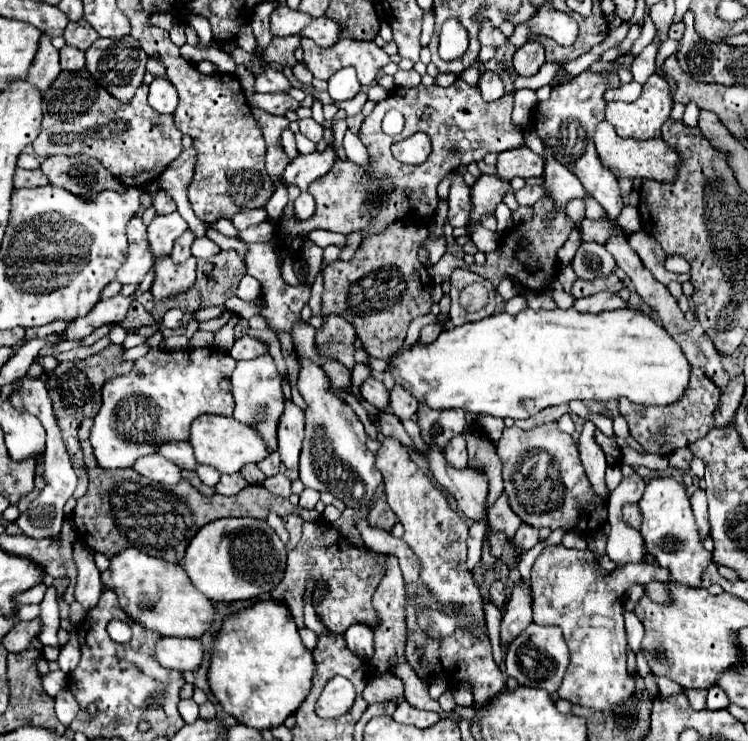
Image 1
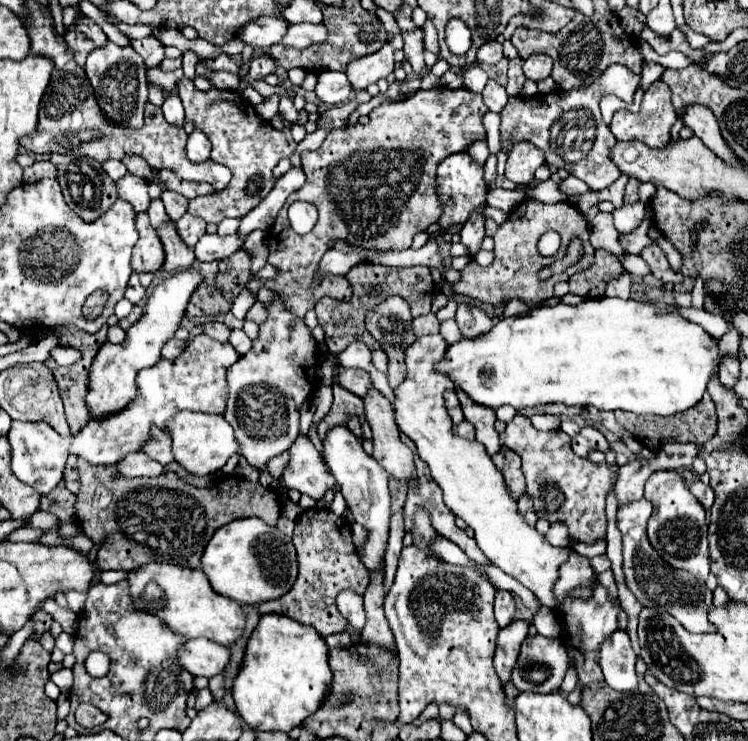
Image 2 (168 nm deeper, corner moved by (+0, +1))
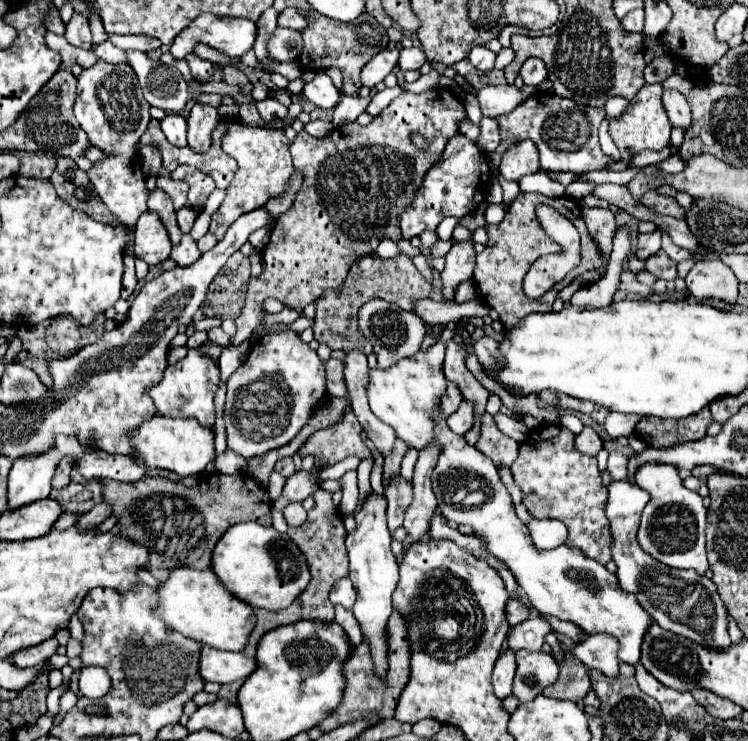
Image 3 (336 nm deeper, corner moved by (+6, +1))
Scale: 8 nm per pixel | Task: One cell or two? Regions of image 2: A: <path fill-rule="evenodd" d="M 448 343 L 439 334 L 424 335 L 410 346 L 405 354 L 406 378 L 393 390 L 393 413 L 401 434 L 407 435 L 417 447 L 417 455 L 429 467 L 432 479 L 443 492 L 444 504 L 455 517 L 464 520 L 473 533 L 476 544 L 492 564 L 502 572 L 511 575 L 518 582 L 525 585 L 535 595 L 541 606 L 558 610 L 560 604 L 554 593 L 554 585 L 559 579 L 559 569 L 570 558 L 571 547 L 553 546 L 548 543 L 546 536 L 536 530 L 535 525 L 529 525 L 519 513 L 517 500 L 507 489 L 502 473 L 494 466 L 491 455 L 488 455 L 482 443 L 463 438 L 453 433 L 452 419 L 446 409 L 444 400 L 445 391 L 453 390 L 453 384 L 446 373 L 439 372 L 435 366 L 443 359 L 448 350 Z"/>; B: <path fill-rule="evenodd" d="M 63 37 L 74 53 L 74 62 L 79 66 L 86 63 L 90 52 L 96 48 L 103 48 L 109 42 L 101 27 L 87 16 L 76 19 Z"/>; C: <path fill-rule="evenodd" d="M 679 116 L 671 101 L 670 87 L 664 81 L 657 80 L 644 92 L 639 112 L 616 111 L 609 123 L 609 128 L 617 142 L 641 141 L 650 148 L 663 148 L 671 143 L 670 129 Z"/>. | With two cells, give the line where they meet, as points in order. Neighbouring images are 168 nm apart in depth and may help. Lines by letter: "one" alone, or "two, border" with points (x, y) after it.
A: one
B: two, border (68, 29), (83, 32), (97, 47)
C: one

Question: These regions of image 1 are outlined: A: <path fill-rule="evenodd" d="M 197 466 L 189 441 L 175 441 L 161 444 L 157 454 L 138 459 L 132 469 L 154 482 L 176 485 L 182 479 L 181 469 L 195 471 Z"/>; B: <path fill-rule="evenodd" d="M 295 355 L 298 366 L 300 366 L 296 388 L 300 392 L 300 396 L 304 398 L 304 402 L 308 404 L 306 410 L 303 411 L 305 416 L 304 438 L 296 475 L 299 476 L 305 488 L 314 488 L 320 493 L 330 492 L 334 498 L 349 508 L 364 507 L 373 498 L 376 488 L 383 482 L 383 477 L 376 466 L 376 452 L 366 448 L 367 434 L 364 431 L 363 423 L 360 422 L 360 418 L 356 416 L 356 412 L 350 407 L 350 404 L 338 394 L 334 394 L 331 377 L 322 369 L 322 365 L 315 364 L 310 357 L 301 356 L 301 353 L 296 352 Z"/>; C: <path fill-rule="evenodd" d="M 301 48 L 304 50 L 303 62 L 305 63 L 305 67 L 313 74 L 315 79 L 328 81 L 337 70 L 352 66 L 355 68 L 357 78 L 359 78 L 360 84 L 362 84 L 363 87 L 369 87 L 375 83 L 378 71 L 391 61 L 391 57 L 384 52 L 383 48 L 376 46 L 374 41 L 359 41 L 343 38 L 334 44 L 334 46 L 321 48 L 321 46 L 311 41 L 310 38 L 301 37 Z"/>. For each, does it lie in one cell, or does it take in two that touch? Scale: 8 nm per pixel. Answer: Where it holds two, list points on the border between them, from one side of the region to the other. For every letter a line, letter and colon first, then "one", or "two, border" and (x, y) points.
A: two, border (157, 454), (159, 453), (166, 457), (180, 469)
B: one
C: one

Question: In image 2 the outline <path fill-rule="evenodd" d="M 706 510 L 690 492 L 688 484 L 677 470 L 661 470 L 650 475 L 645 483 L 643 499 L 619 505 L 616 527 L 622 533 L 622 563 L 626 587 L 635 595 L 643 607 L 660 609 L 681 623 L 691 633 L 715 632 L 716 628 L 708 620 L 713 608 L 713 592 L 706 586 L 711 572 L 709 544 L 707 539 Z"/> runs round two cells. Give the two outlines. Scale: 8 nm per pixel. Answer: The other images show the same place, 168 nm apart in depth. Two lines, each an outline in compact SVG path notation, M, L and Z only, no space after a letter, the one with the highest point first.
M661 470L652 473L645 483L643 498L653 504L653 513L647 524L650 545L672 567L692 573L698 581L707 581L711 563L706 510L697 497L692 495L680 471Z
M643 498L619 505L616 514L616 527L622 533L622 563L626 587L635 595L643 607L660 609L681 623L691 633L705 634L715 632L716 628L708 620L713 608L713 592L706 582L698 581L692 573L676 569L664 561L654 550L647 537L647 524L653 513L651 501Z

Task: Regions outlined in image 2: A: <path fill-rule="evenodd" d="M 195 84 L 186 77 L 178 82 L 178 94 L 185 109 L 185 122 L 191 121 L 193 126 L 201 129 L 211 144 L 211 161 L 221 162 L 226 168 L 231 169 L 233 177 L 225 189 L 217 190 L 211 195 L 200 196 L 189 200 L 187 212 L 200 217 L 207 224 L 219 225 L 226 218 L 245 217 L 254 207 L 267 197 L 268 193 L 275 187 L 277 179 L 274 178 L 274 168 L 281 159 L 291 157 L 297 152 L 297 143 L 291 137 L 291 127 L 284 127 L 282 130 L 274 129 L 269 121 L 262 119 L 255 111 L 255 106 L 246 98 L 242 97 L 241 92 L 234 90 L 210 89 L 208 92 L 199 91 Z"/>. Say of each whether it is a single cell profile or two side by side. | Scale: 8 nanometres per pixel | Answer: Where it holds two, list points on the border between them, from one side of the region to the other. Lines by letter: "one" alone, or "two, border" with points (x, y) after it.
A: one

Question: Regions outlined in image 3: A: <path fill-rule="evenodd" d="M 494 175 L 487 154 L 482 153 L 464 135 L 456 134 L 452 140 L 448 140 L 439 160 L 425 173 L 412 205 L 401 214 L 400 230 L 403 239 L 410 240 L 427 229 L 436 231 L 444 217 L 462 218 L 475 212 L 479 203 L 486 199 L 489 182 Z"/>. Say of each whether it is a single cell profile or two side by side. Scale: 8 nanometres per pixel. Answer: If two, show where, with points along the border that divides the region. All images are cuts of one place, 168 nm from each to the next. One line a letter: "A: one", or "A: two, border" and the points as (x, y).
A: one

